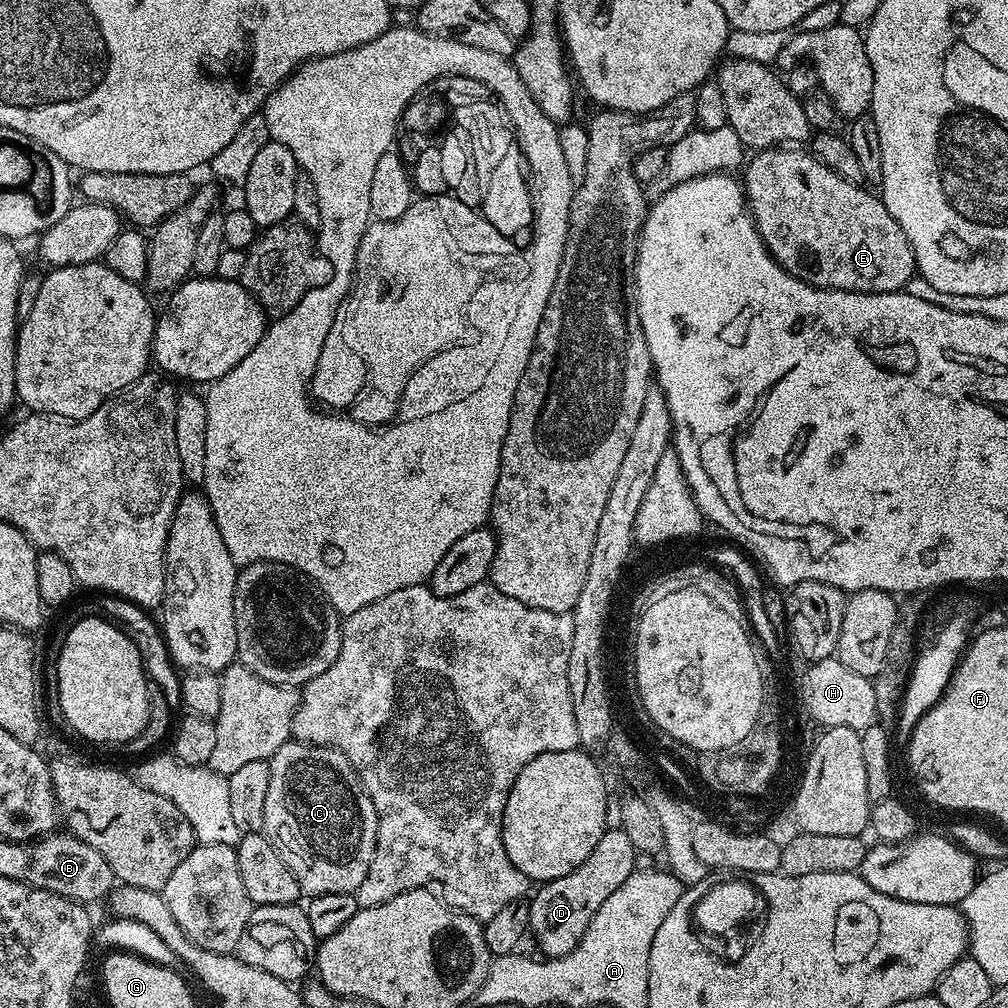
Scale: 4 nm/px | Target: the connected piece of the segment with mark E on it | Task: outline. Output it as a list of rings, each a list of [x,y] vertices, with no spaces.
[[[796,146],[766,148],[757,151],[753,156],[756,157],[753,160],[751,157],[743,169],[743,172],[745,171],[744,176],[742,175],[744,198],[748,201],[748,210],[752,213],[752,221],[756,223],[756,228],[760,232],[761,238],[764,239],[764,245],[767,246],[768,252],[787,272],[814,285],[815,288],[833,288],[839,292],[898,292],[907,285],[908,279],[916,272],[916,259],[902,226],[898,226],[898,222],[894,222],[890,210],[886,210],[883,199],[877,193],[875,196],[874,193],[867,192],[867,187],[843,180],[838,174],[834,174],[834,170],[826,167],[818,157],[813,156],[811,151],[801,150]]]

